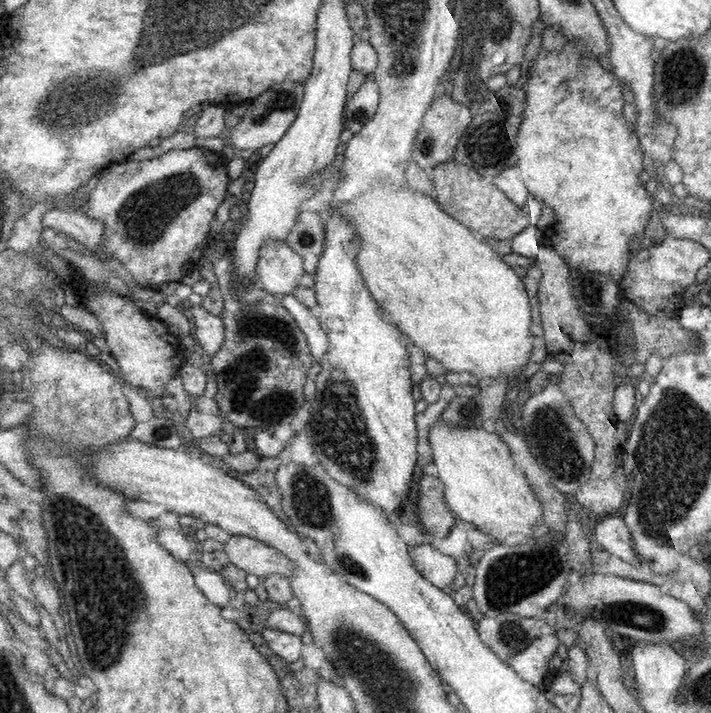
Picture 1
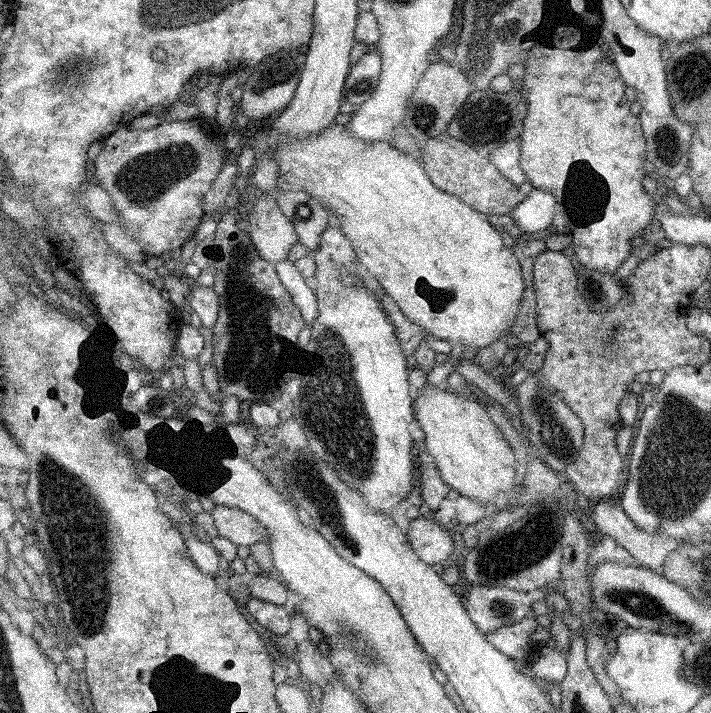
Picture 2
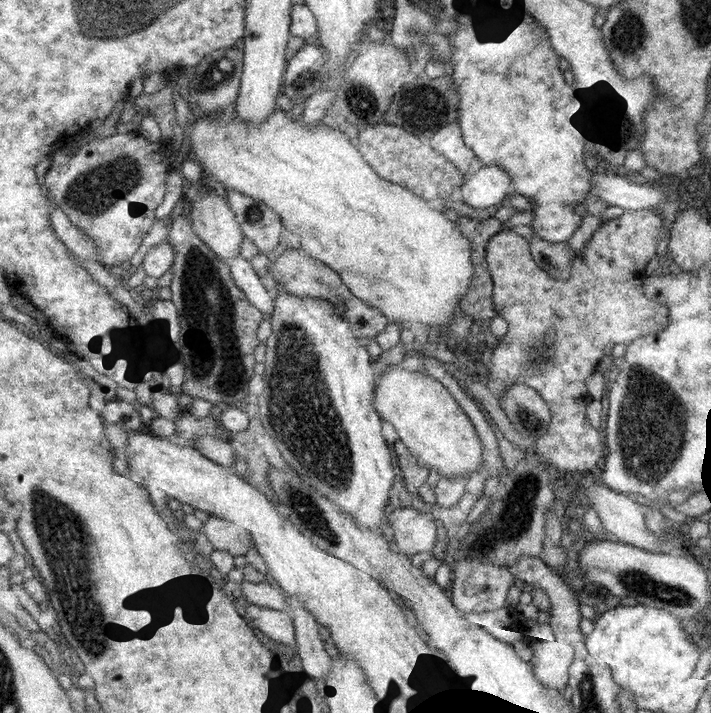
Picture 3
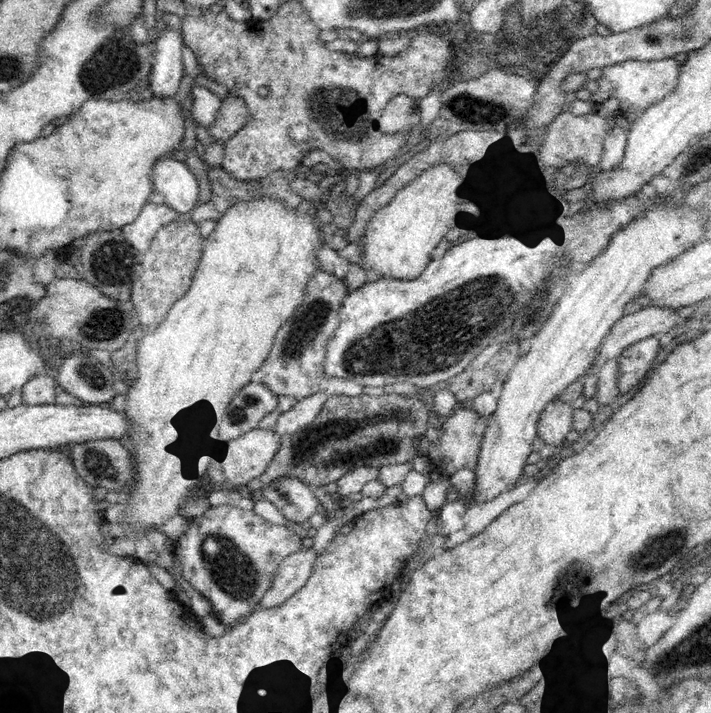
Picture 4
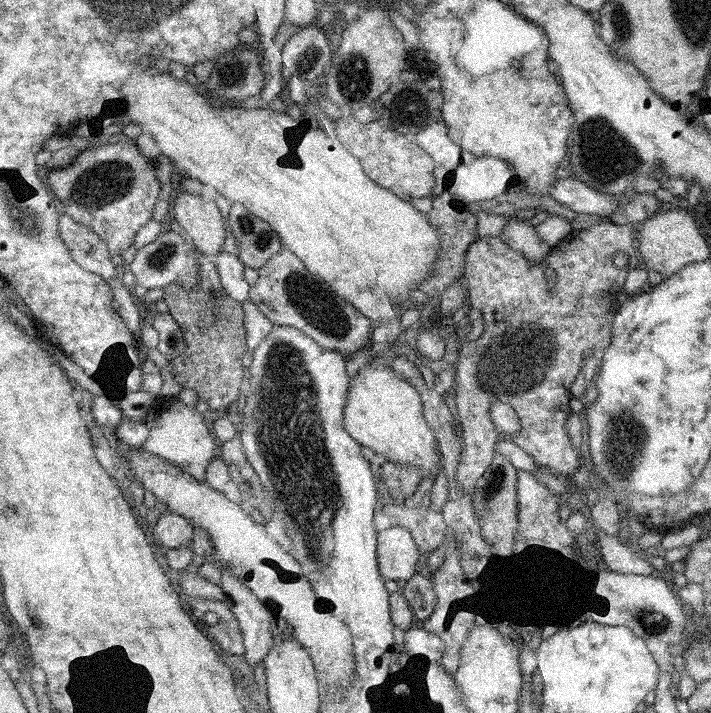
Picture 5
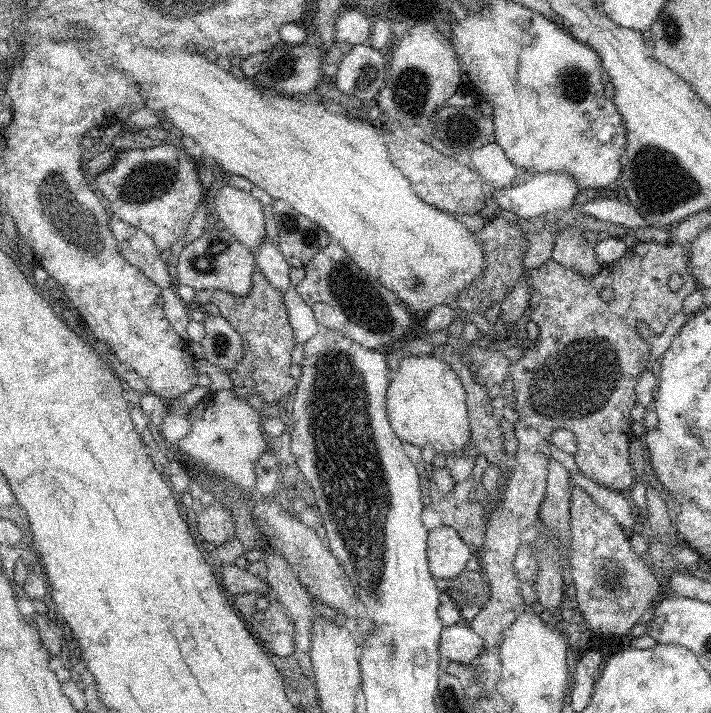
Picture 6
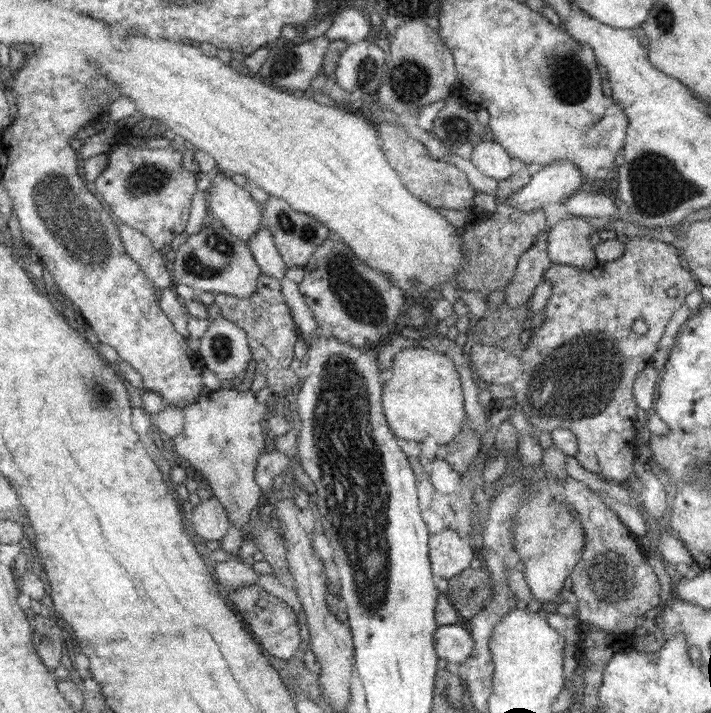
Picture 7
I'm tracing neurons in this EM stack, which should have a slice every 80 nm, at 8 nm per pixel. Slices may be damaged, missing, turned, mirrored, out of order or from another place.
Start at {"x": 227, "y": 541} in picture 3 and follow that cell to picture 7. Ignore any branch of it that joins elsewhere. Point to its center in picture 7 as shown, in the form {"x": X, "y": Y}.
{"x": 212, "y": 522}

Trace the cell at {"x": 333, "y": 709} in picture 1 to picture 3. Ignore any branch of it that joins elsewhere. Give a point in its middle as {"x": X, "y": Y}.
{"x": 317, "y": 664}

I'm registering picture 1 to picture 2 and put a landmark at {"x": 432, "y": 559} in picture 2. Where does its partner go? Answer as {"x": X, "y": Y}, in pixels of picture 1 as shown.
{"x": 442, "y": 582}

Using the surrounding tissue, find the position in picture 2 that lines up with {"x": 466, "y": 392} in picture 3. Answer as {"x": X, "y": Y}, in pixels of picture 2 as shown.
{"x": 498, "y": 407}

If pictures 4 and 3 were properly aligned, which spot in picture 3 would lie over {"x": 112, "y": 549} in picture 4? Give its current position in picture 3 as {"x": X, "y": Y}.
{"x": 134, "y": 71}

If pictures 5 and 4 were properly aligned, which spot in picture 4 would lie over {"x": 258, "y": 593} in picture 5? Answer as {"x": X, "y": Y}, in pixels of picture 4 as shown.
{"x": 597, "y": 334}

